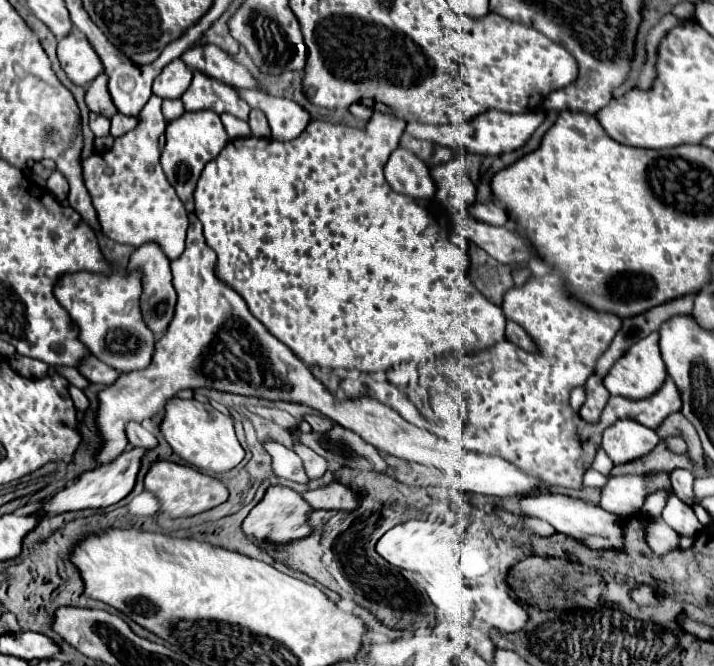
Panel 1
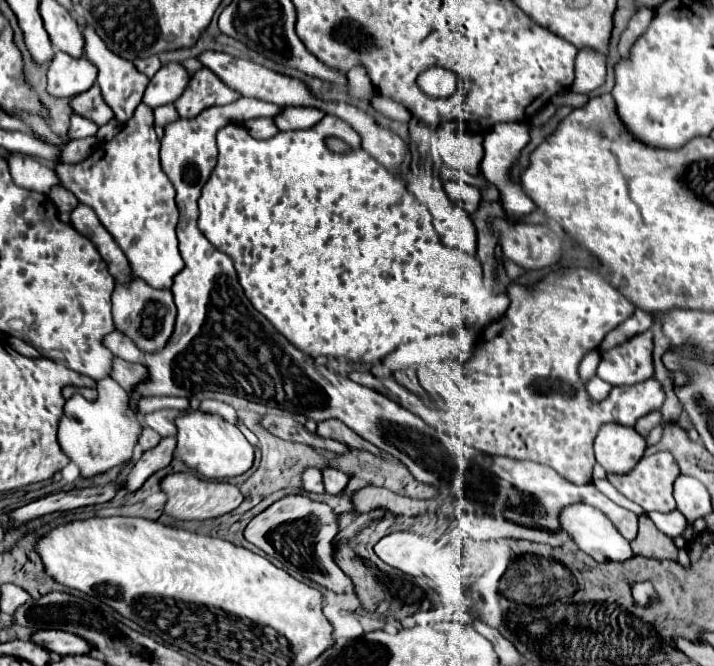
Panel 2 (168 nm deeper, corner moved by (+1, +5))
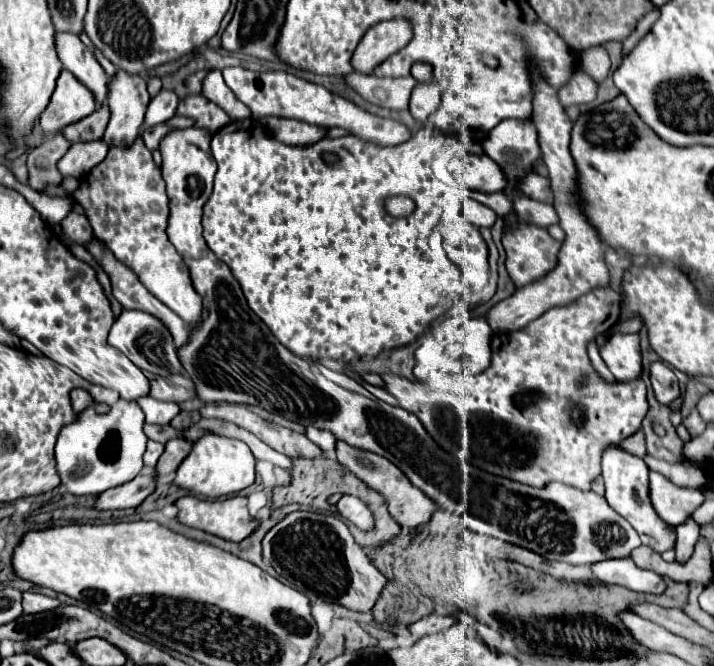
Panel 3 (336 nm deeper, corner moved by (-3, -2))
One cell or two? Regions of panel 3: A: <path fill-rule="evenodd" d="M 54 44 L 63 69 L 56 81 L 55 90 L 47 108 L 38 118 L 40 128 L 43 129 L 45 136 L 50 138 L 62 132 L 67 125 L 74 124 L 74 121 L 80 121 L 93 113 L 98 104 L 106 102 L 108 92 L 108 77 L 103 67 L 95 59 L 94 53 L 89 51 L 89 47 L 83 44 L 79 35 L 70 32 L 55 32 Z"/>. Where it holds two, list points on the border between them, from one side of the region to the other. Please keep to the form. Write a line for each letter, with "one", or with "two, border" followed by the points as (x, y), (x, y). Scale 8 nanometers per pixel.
A: two, border (63, 68), (66, 68), (86, 86), (97, 104)

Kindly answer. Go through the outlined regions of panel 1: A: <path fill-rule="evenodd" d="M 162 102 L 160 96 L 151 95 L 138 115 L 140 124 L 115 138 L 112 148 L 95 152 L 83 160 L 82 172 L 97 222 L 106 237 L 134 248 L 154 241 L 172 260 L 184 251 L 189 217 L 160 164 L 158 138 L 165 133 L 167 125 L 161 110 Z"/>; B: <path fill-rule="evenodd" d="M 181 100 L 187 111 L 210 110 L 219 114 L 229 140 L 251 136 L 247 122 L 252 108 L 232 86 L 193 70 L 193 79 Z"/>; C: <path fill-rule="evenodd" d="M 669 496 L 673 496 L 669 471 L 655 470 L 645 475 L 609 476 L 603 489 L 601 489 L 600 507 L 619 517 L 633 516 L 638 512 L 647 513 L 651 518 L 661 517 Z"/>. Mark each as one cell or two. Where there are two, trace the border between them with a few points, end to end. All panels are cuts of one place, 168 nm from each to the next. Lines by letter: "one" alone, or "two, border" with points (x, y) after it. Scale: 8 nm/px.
A: one
B: two, border (219, 114), (229, 112), (247, 121)
C: two, border (670, 490), (666, 488), (656, 490), (643, 502), (640, 508), (641, 511)

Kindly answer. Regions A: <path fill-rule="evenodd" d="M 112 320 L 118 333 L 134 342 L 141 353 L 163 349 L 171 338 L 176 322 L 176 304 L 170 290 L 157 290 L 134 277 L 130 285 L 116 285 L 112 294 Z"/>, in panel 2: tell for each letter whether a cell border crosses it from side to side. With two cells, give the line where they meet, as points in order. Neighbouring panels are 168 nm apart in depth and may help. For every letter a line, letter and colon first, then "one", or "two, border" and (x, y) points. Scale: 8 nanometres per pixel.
A: one

